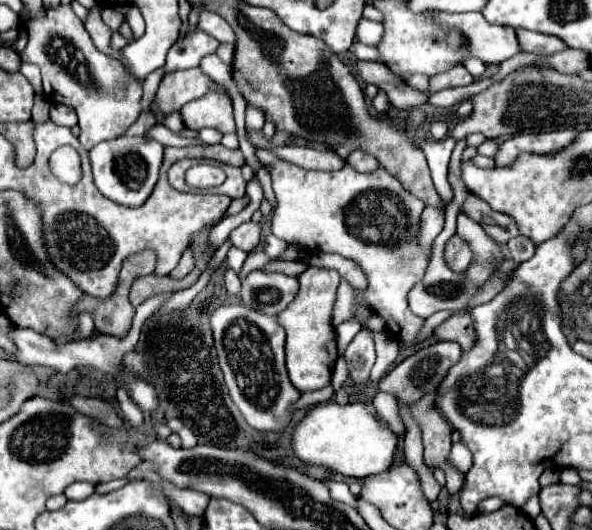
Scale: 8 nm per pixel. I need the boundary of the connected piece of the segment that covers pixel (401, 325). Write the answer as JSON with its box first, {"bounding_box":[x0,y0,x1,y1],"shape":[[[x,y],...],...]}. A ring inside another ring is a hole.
{"bounding_box":[257,150,429,342],"shape":[[[257,150],[257,156],[271,168],[277,198],[277,208],[273,208],[275,228],[271,218],[271,232],[287,244],[301,244],[311,253],[331,252],[351,258],[367,274],[369,286],[365,294],[355,292],[345,280],[341,280],[331,314],[333,328],[351,320],[353,306],[365,296],[373,312],[387,322],[387,332],[391,336],[399,342],[415,340],[423,326],[423,318],[407,308],[407,294],[423,278],[429,264],[429,252],[417,242],[419,216],[425,204],[403,190],[401,182],[385,168],[371,174],[355,172],[351,166],[335,172],[315,172],[287,164],[267,150]]]}

